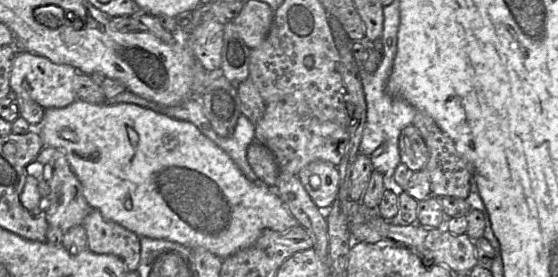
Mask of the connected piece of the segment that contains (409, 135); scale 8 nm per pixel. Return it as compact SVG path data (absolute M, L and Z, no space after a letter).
M411 125L402 130L399 137L401 162L412 172L423 171L430 159L429 150L419 132Z

